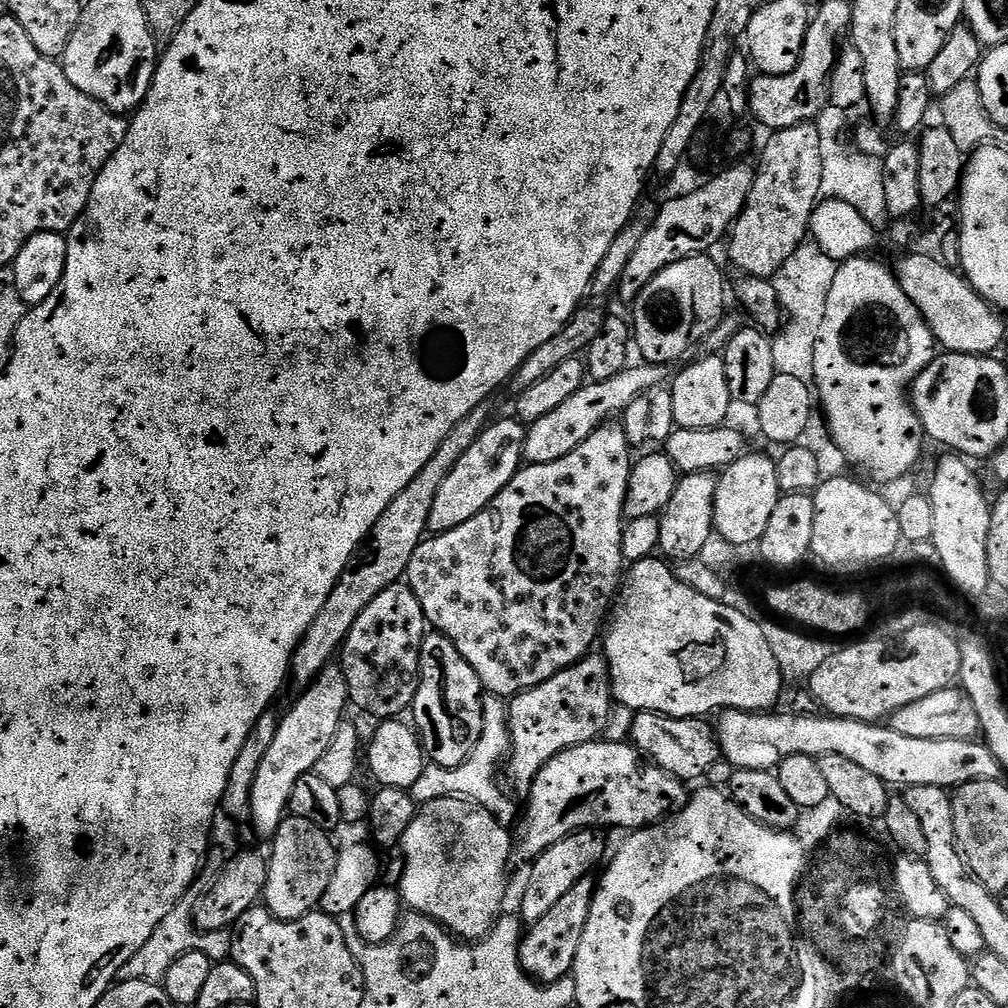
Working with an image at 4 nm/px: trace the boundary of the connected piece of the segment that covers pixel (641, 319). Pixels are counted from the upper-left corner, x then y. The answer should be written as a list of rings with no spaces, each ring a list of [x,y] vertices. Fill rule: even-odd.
[[[711,255],[691,256],[682,262],[674,262],[666,266],[655,278],[645,286],[631,305],[630,323],[634,333],[635,351],[640,351],[645,361],[650,364],[672,366],[675,360],[683,361],[692,347],[703,342],[718,326],[718,322],[726,315],[724,308],[724,276],[718,265],[712,261]]]

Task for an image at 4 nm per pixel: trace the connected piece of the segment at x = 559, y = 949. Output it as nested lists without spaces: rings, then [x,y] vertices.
[[[591,879],[578,882],[546,918],[531,925],[523,933],[520,942],[520,964],[524,973],[532,977],[537,984],[553,984],[569,975],[574,966],[574,958],[578,954],[578,942],[582,942],[582,930],[586,930],[586,922],[590,918],[590,906],[594,895],[594,884]]]

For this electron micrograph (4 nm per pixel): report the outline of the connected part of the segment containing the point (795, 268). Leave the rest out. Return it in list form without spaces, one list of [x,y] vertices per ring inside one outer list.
[[[814,242],[800,244],[781,268],[786,290],[780,293],[779,302],[786,313],[788,325],[772,340],[776,374],[791,375],[808,384],[814,382],[815,343],[818,342],[819,331],[826,318],[827,299],[838,268],[839,263],[832,260]]]

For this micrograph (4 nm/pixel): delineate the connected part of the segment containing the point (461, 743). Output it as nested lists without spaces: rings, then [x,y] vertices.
[[[441,632],[425,635],[420,651],[420,685],[410,709],[427,759],[438,768],[456,768],[478,746],[484,725],[484,696],[478,674]]]

